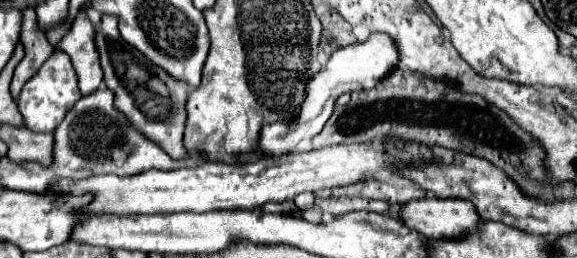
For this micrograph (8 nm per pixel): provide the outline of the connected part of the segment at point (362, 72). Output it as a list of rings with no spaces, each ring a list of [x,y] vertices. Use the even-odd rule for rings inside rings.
[[[371,33],[369,39],[363,43],[357,41],[347,47],[339,47],[337,51],[333,51],[327,65],[315,75],[315,79],[309,79],[305,99],[301,101],[301,107],[297,109],[297,113],[287,121],[265,123],[261,127],[257,153],[261,157],[281,157],[287,153],[312,150],[313,137],[323,129],[323,125],[333,113],[335,101],[341,95],[373,89],[381,79],[385,79],[397,67],[399,67],[399,51],[395,41],[387,33]]]

